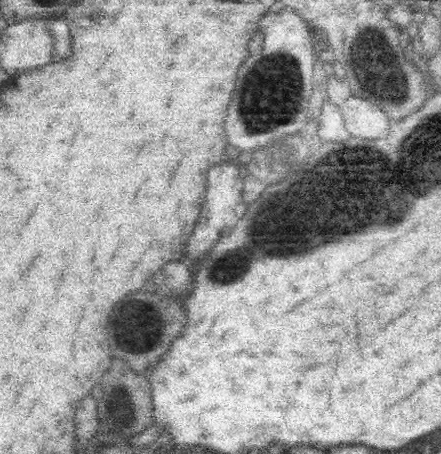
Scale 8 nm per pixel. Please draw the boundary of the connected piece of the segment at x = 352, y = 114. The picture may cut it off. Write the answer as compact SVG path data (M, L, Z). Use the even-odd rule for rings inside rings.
M350 96L341 102L339 107L346 122L346 128L354 136L382 138L388 134L390 120L388 120L388 114L384 112L384 106L378 106L364 98Z

